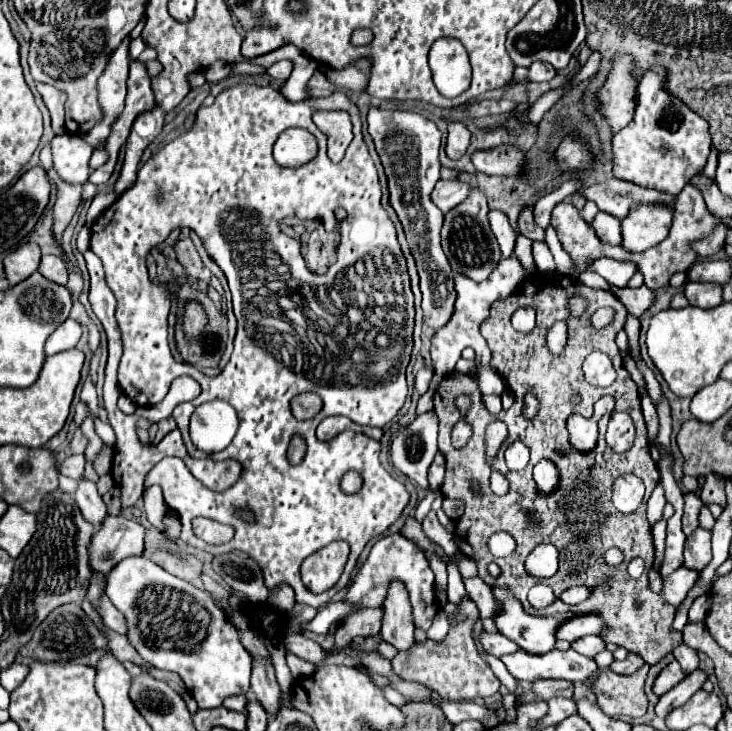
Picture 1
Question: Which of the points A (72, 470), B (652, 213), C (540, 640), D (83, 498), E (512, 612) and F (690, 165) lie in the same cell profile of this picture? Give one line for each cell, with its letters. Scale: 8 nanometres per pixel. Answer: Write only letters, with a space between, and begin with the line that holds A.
A
B
C E
D
F

